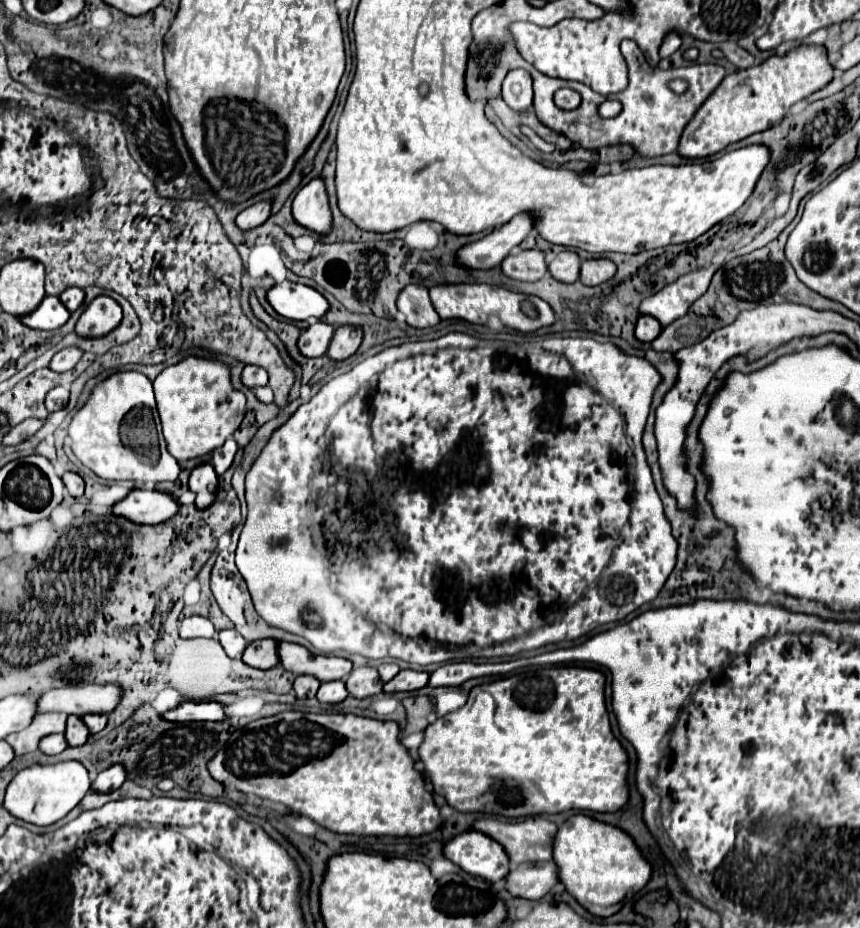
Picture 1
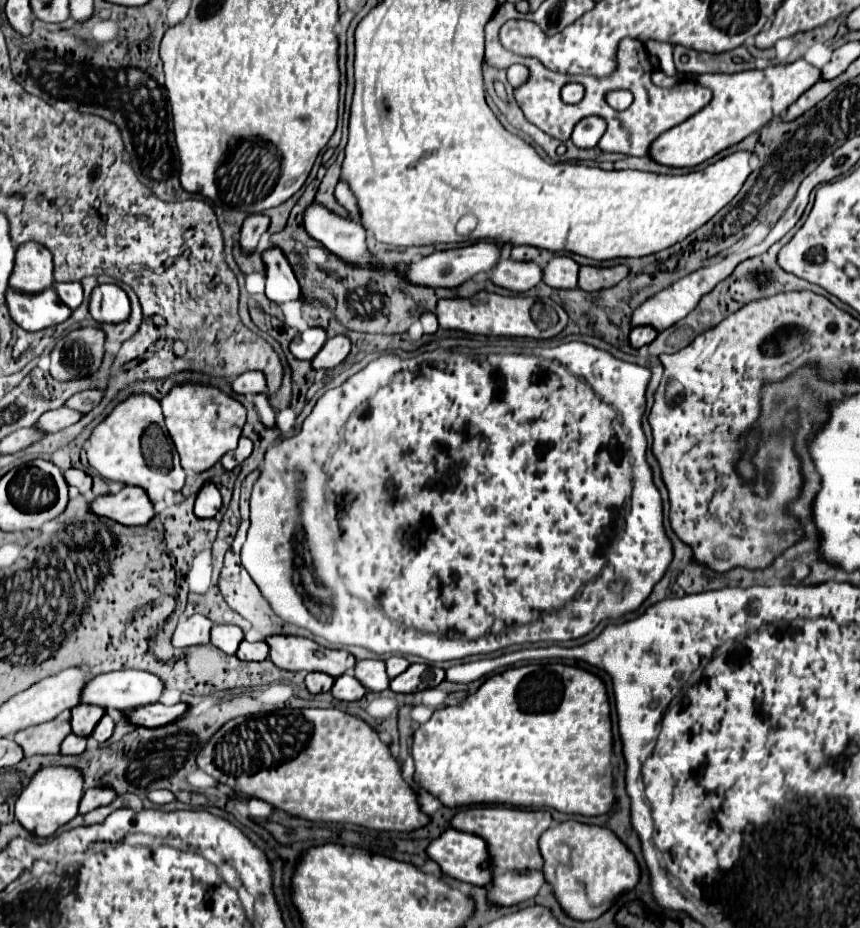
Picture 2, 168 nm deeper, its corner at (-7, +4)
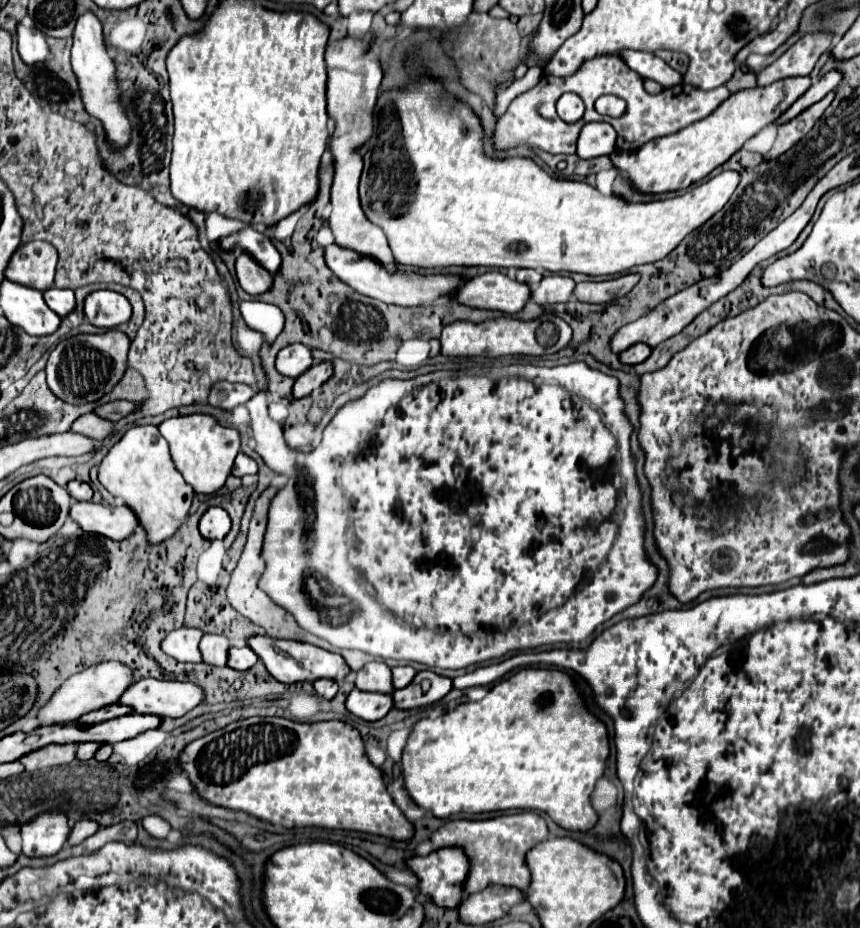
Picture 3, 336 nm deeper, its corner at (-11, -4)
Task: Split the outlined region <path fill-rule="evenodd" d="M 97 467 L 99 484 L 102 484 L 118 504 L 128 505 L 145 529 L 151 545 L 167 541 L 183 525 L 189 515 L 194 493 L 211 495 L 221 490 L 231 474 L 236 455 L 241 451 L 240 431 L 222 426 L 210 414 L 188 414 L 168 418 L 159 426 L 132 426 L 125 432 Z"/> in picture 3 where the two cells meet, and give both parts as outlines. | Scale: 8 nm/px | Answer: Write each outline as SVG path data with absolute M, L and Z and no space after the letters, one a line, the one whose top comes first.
M202 413L168 418L158 428L170 445L176 469L195 493L211 495L223 488L231 474L236 455L241 451L240 431L234 427L222 426L214 416Z
M156 425L132 426L97 467L102 484L118 504L128 505L145 529L151 545L167 541L189 515L194 490L176 469L166 438Z

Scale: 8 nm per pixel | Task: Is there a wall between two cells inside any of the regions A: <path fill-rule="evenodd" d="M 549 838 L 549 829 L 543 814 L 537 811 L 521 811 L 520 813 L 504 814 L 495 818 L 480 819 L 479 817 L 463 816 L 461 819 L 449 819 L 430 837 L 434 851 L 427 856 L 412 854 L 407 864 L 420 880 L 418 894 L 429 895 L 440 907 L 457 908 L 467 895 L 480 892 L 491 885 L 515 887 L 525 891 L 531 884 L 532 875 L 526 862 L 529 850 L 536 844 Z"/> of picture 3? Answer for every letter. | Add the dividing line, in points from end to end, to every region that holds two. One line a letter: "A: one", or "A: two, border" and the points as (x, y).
A: two, border (434, 851), (452, 845), (463, 850), (469, 862), (463, 885), (466, 895)

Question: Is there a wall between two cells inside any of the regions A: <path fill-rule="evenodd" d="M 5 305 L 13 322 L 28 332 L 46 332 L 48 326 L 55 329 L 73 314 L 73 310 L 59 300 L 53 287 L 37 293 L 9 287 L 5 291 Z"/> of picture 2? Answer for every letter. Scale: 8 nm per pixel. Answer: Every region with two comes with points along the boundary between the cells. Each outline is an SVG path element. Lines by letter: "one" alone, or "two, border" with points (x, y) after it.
A: one

